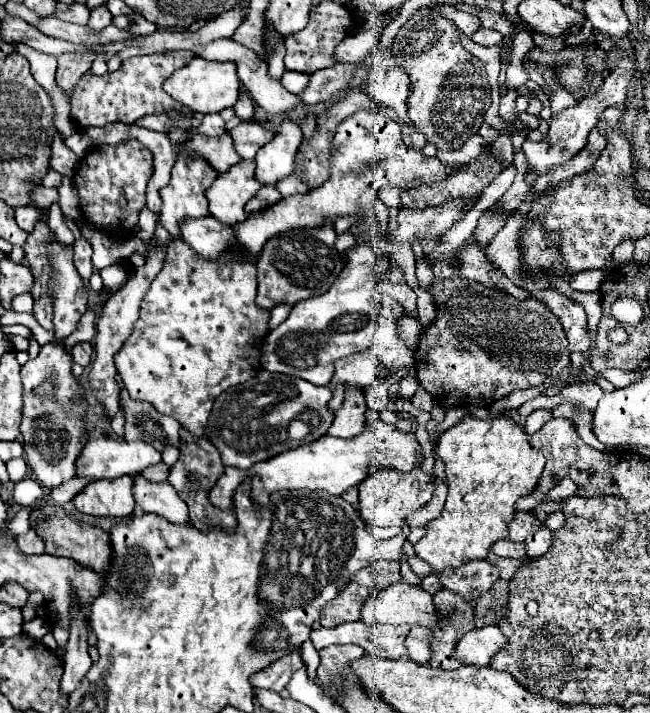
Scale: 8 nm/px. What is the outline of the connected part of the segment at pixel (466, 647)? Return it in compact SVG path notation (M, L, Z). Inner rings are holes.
M498 625L468 631L456 645L456 659L470 665L490 665L492 655L508 643Z

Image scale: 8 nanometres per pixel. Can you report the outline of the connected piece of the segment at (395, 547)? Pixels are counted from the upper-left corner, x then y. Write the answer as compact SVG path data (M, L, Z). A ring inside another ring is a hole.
M404 535L392 537L388 541L380 541L380 559L402 563L402 559L404 559L404 549L402 549L404 541L406 541Z

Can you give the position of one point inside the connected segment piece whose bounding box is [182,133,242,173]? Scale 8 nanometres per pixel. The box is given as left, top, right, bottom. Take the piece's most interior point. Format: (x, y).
(218, 151)

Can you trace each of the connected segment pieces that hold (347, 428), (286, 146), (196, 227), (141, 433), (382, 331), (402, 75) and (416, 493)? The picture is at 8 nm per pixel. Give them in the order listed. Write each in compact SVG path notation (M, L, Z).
M350 385L346 387L346 399L344 405L338 409L332 427L328 429L328 435L332 437L354 437L356 433L362 433L366 427L366 391Z
M282 123L280 133L256 153L256 179L262 185L276 185L294 171L294 157L302 143L296 123Z
M212 215L192 219L186 217L180 221L180 239L206 259L216 259L218 255L228 253L234 245L234 235L228 225L218 223Z
M122 389L122 405L126 409L126 429L124 429L124 439L126 441L144 441L152 443L156 451L164 451L166 445L172 447L182 447L182 437L180 429L174 419L160 415L152 405L132 401L128 397L128 391Z
M382 295L382 311L378 319L378 333L376 333L376 351L384 367L390 371L408 367L414 363L412 353L408 351L408 343L398 333L398 319L404 315L404 307L398 305L396 299L390 295Z
M380 57L374 59L372 71L368 75L368 95L384 105L386 109L394 111L400 121L412 125L406 115L406 95L408 95L408 75L394 63L394 57Z
M420 463L414 465L414 469L410 473L398 473L396 469L390 469L390 467L374 469L360 483L358 509L360 509L362 517L374 527L390 527L390 525L404 527L404 517L408 517L414 509L420 509L430 501L434 489L436 489L434 481L436 481L436 477L430 473L424 473Z

